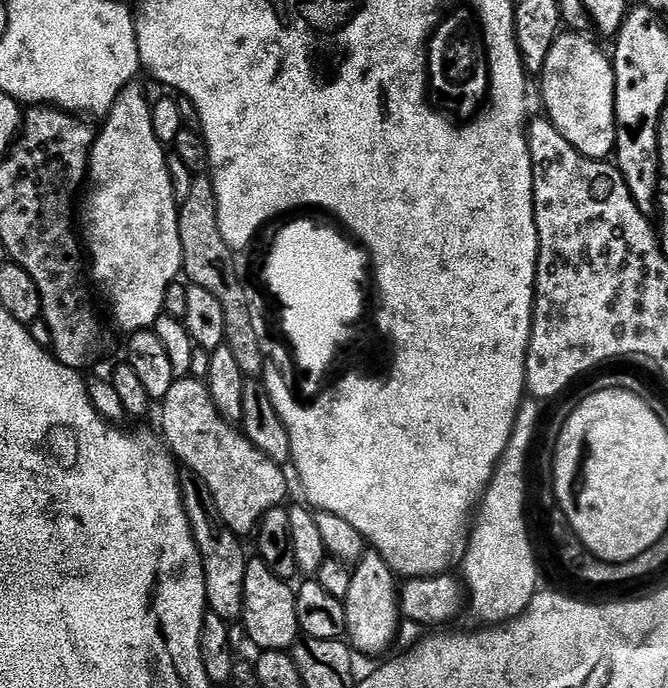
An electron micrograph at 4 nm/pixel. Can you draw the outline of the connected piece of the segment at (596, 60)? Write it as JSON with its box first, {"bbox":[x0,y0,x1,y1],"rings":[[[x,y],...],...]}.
{"bbox":[538,31,616,160],"rings":[[[574,31],[557,35],[554,46],[546,56],[543,70],[538,74],[540,94],[549,118],[556,130],[570,142],[578,153],[594,160],[607,159],[616,147],[616,70],[611,57],[608,57],[594,44],[589,35]]]}

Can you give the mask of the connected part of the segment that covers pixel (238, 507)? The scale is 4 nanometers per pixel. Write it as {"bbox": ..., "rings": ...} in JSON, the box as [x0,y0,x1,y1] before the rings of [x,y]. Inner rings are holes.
{"bbox":[159,378,288,537],"rings":[[[177,378],[170,386],[166,398],[159,405],[160,428],[164,431],[164,440],[172,447],[172,452],[181,461],[183,467],[190,469],[202,482],[206,482],[206,490],[214,498],[214,506],[222,518],[222,522],[236,536],[251,537],[260,526],[260,519],[267,512],[281,507],[288,496],[288,480],[284,477],[285,469],[276,464],[262,450],[258,450],[244,437],[239,427],[233,426],[220,416],[208,393],[203,379]]]}

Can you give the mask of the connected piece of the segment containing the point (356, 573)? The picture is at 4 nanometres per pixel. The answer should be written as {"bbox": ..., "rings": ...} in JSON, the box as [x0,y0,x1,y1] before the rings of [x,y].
{"bbox":[342,550,402,653],"rings":[[[375,550],[365,551],[355,561],[351,569],[349,592],[342,599],[348,627],[346,636],[357,653],[380,652],[395,638],[396,626],[402,622],[397,584],[392,568]]]}

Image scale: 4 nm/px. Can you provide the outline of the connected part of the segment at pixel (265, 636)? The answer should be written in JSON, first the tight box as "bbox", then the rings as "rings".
{"bbox":[242,558,301,652],"rings":[[[259,558],[249,559],[246,578],[242,578],[244,611],[242,621],[248,636],[257,644],[257,649],[265,652],[283,652],[291,649],[301,635],[298,626],[298,610],[293,585],[278,578]]]}

